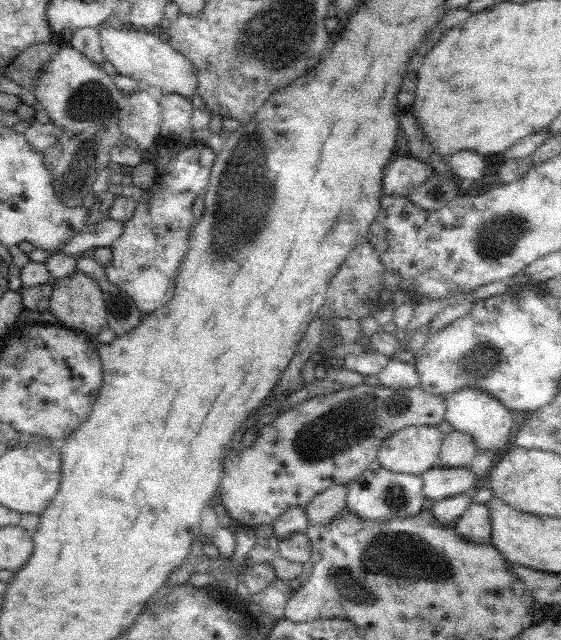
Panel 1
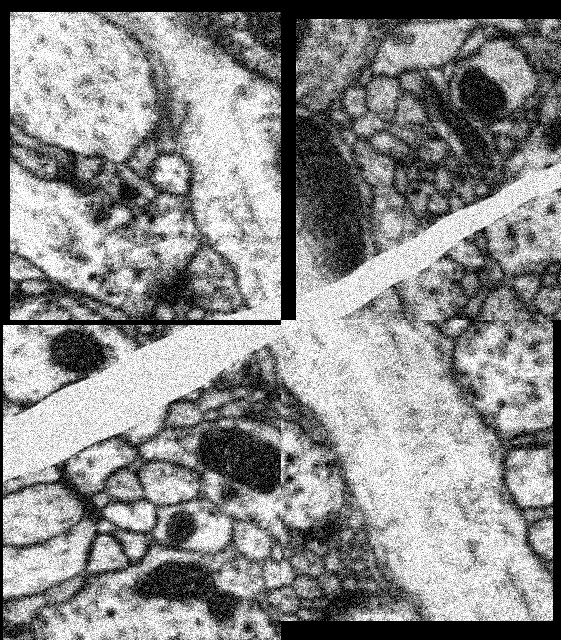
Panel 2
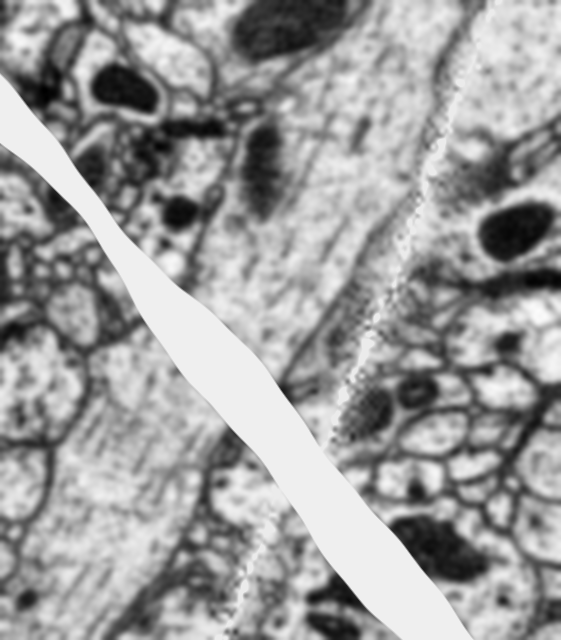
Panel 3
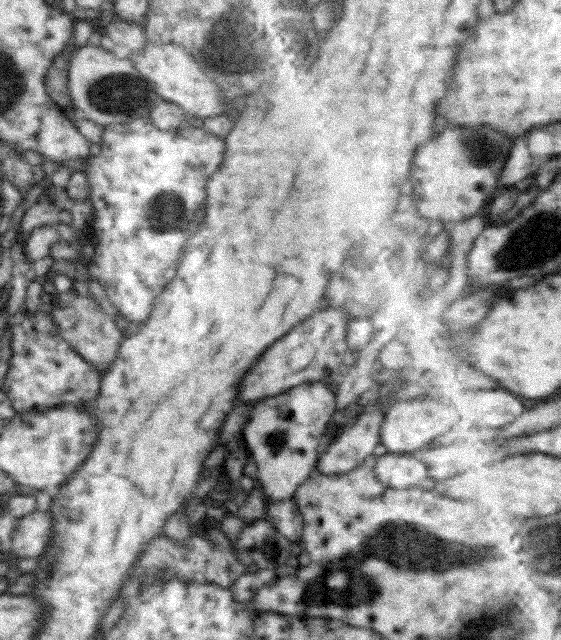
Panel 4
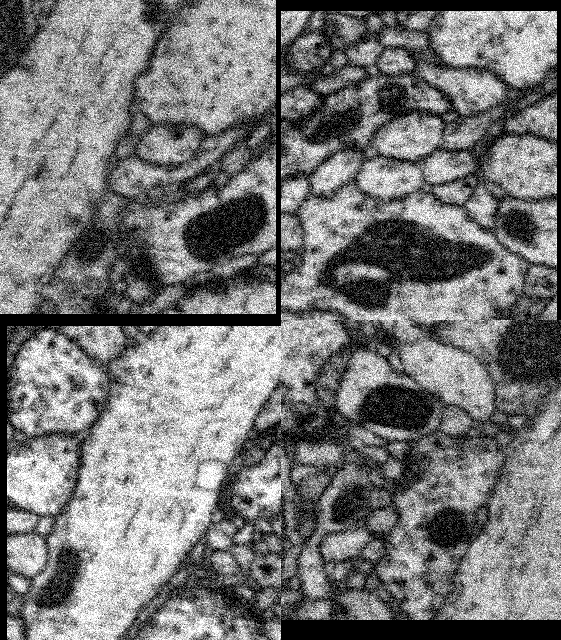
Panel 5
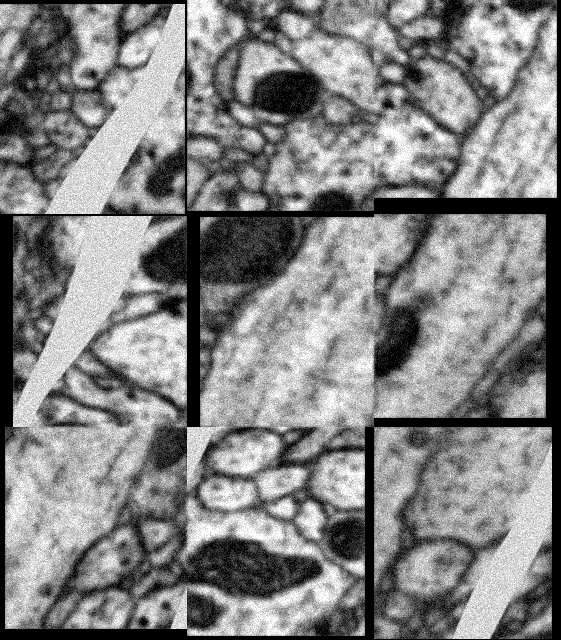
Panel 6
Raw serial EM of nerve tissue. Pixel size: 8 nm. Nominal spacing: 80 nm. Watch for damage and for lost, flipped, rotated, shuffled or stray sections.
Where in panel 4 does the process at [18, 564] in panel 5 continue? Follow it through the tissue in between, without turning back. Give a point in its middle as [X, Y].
[33, 533]

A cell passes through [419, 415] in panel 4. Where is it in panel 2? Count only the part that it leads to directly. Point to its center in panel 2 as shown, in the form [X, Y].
[166, 485]

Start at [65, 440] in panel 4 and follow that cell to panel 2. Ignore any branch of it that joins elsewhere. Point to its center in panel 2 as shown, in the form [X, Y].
[538, 479]

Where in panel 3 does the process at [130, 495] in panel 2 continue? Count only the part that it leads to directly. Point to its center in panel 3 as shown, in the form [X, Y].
[485, 431]

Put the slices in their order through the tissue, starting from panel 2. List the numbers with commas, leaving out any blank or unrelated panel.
2, 1, 3, 5, 6, 4

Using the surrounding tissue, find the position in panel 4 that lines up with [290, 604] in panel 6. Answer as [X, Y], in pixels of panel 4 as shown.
[466, 588]

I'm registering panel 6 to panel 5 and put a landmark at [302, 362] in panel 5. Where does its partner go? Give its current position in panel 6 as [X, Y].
[194, 51]

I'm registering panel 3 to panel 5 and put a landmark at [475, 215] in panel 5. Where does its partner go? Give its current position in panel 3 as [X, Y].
[498, 515]

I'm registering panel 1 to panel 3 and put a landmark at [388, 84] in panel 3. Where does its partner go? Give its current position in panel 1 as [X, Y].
[354, 117]

